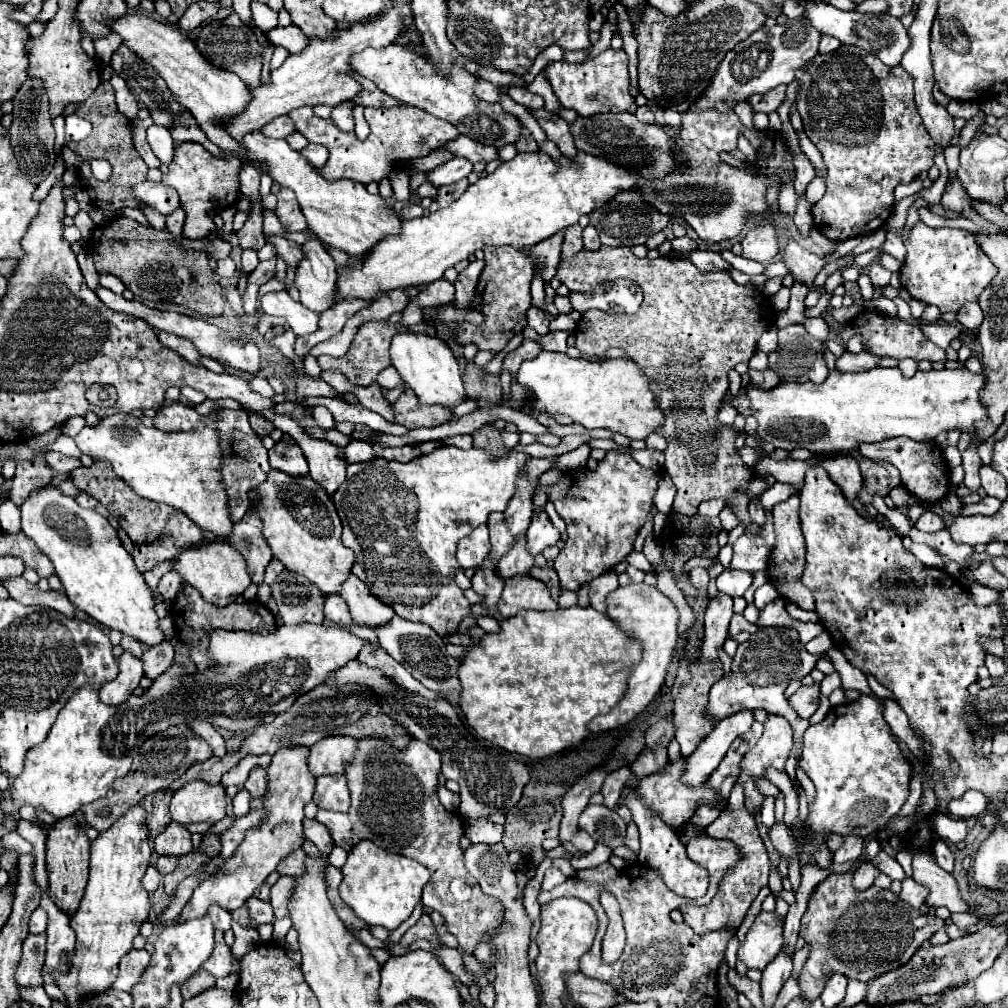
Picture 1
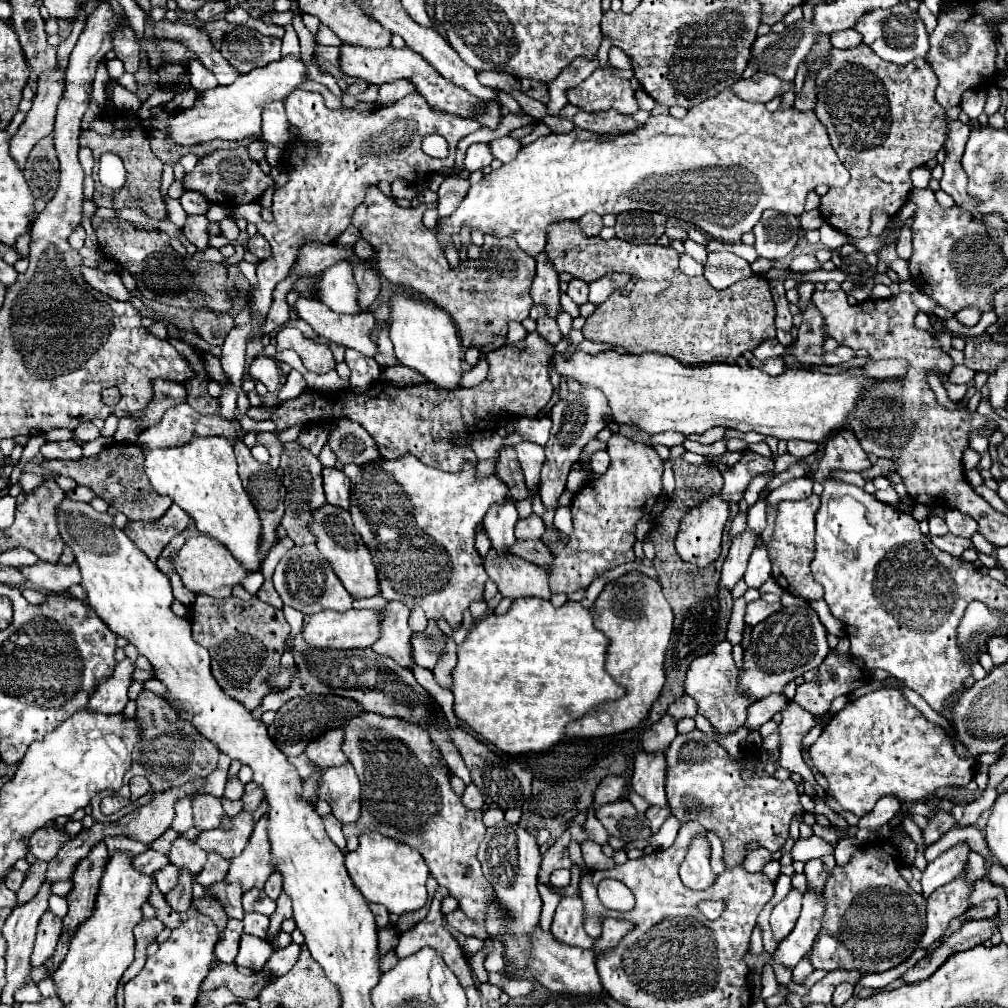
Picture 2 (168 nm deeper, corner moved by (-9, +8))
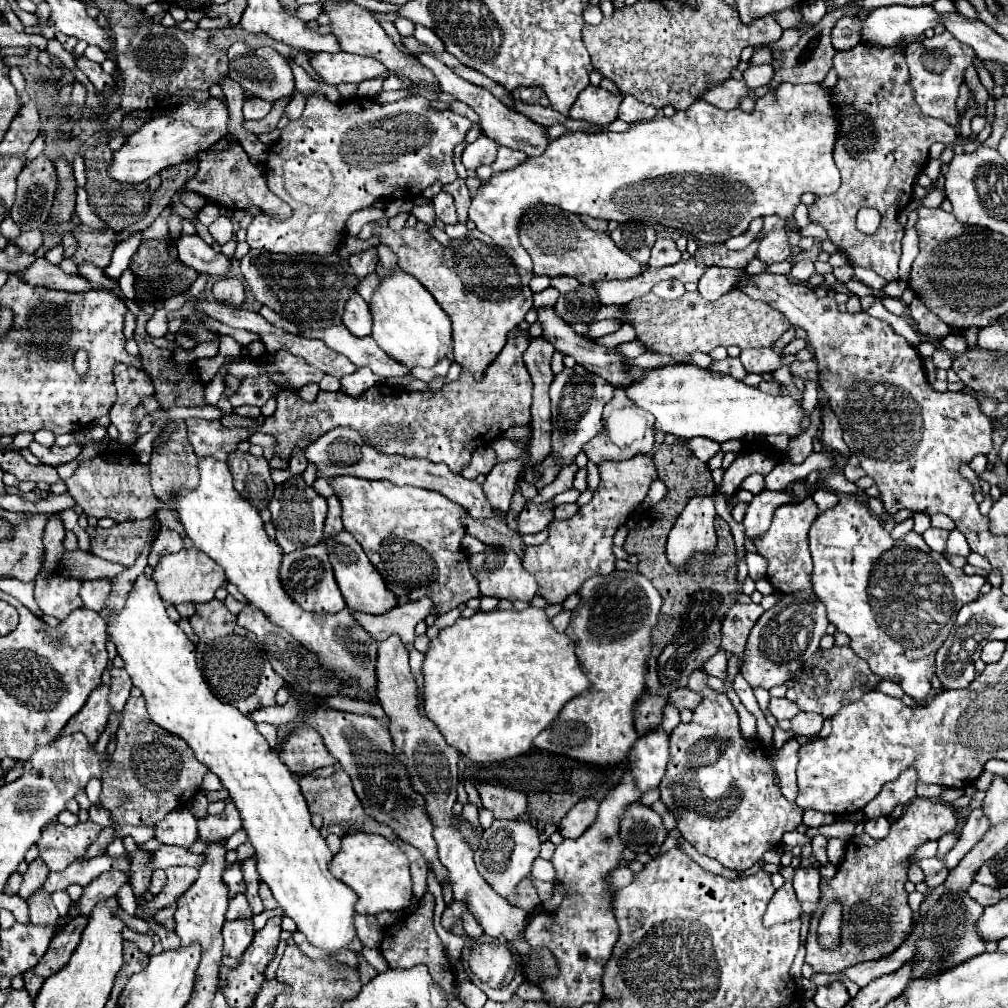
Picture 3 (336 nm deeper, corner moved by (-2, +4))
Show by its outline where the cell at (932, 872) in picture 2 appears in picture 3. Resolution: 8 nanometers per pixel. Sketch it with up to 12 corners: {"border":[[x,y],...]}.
{"border":[[983,809],[965,819],[957,845],[945,855],[947,869],[973,849],[989,829]]}

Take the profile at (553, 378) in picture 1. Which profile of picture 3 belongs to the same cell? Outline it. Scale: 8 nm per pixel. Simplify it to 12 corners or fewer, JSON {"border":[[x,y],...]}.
{"border":[[687,363],[625,387],[657,431],[797,437],[805,411]]}

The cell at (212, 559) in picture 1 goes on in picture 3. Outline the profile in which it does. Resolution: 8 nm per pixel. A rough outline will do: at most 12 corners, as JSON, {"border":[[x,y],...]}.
{"border":[[195,547],[163,555],[161,599],[207,603],[227,581]]}

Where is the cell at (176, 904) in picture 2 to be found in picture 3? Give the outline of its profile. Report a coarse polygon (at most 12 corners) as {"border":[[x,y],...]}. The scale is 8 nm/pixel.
{"border":[[175,905],[157,911],[153,917],[165,929],[175,929]]}

